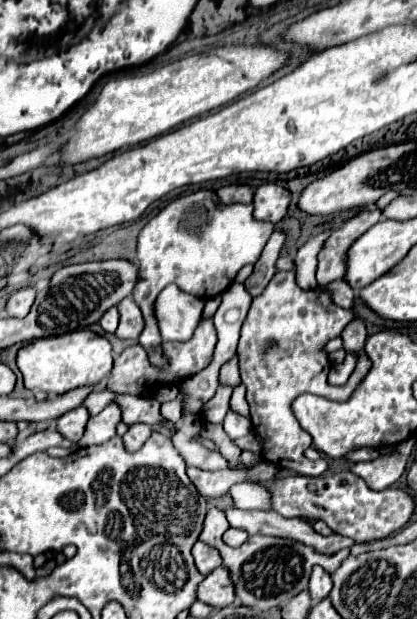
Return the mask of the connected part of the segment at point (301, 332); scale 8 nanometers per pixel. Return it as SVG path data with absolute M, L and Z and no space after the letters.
M279 271L265 291L253 299L251 315L245 319L237 347L241 381L247 387L247 403L255 431L265 443L265 461L277 467L293 469L299 475L321 475L327 469L325 459L309 461L305 449L312 445L312 437L304 431L291 413L291 401L299 393L325 395L325 399L345 401L369 371L369 361L357 361L351 379L341 387L327 383L331 369L325 345L340 336L345 325L355 317L351 311L339 307L325 287L301 289L297 287L295 271Z

